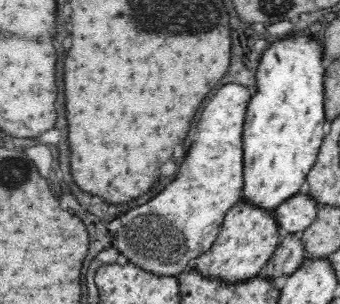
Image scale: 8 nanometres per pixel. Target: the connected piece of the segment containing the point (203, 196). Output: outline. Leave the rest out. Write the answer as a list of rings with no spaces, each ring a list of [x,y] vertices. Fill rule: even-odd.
[[[225,84],[221,90],[217,90],[213,98],[207,100],[199,116],[199,122],[195,126],[193,144],[187,152],[187,158],[181,162],[175,180],[151,202],[121,216],[121,228],[117,230],[113,240],[117,240],[115,247],[125,260],[157,276],[177,276],[190,267],[194,259],[199,258],[203,252],[211,248],[220,233],[225,214],[242,198],[244,178],[241,142],[246,122],[246,110],[252,96],[246,87],[243,88],[239,84]]]

